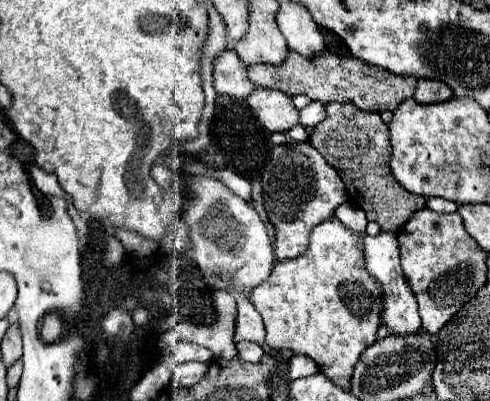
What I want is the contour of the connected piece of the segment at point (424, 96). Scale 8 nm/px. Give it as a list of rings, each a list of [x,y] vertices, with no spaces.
[[[418,80],[416,92],[414,92],[414,100],[420,104],[446,102],[452,96],[454,96],[452,90],[444,82],[438,82],[438,80]]]

